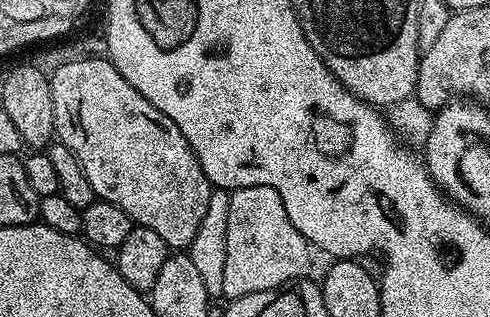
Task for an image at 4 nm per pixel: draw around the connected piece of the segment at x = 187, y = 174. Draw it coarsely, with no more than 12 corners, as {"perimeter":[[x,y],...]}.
{"perimeter":[[111,58],[51,72],[97,200],[188,249],[214,190]]}

